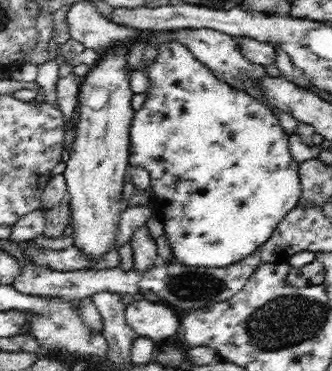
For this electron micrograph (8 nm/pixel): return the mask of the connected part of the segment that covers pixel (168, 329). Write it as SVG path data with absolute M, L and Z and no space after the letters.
M137 296L130 304L126 305L125 319L129 326L136 330L139 337L150 338L158 344L170 341L173 339L173 335L181 330L181 320L172 306L164 304L162 301L150 301L141 296Z

